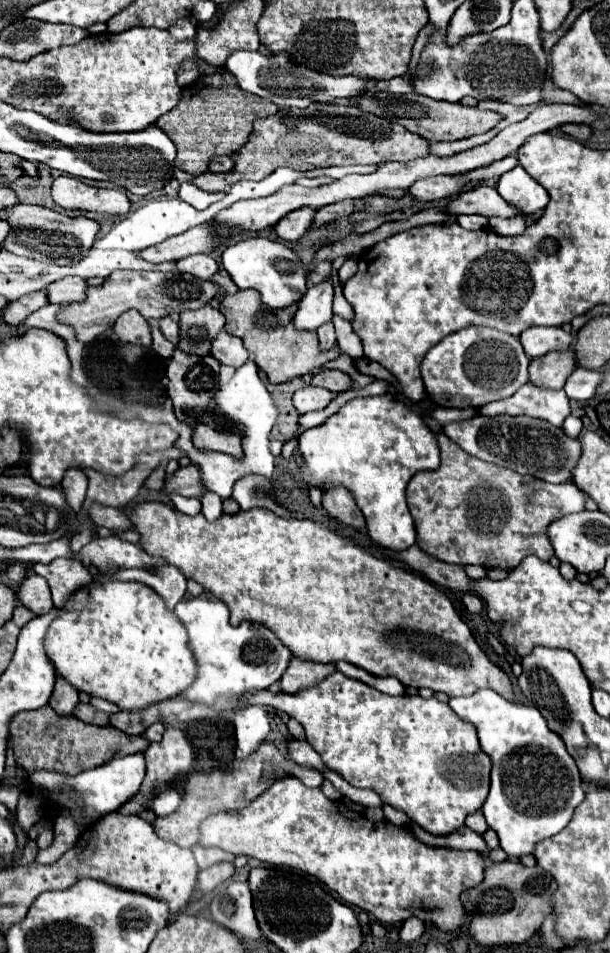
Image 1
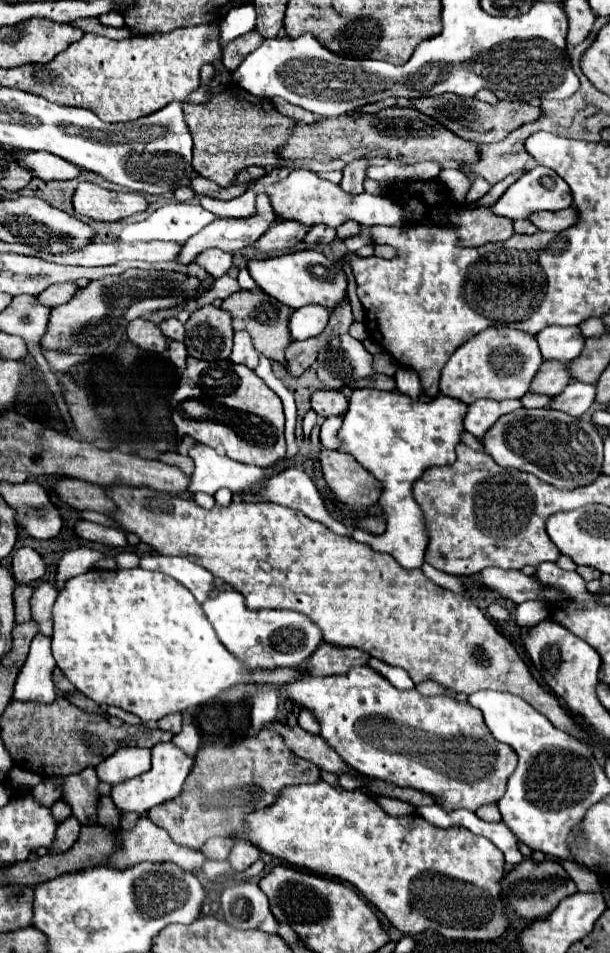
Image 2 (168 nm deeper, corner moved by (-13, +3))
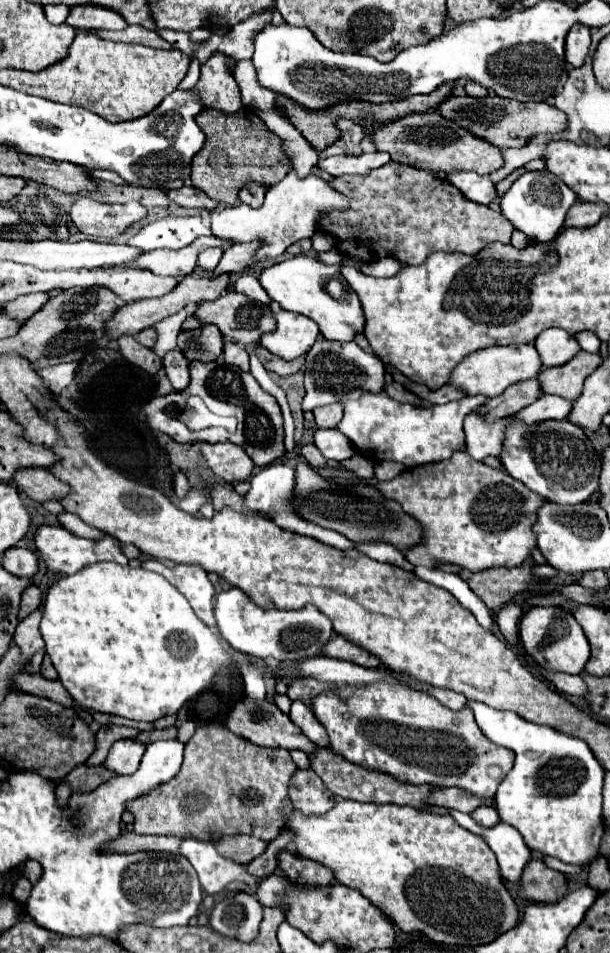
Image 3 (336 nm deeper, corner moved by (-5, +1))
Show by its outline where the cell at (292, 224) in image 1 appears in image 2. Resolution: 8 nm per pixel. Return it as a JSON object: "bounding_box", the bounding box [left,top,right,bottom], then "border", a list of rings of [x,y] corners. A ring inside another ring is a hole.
{"bounding_box":[254,221,310,253],"border":[[[278,221],[274,227],[270,227],[256,243],[254,249],[268,253],[272,249],[288,249],[304,239],[310,227],[304,227],[296,221]]]}

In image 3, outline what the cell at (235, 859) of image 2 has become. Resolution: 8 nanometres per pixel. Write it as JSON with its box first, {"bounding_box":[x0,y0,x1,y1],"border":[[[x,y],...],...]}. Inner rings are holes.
{"bounding_box":[216,833,268,865],"border":[[[242,833],[242,835],[232,835],[232,837],[222,837],[216,843],[216,849],[228,859],[248,865],[252,859],[256,859],[258,855],[262,855],[266,851],[266,845],[268,845],[266,841],[260,841],[254,835]]]}

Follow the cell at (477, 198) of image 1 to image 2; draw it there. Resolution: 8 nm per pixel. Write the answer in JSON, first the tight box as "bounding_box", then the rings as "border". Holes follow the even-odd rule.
{"bounding_box":[528,207,576,231],"border":[[[568,207],[564,211],[536,211],[536,215],[530,215],[528,221],[544,231],[564,231],[576,223],[576,217],[576,209]]]}

